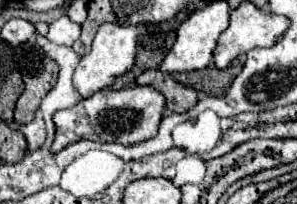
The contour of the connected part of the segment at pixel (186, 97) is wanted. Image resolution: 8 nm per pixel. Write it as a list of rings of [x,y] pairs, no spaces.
[[[158,69],[144,71],[136,79],[136,85],[148,85],[160,91],[166,97],[166,107],[172,113],[186,113],[190,107],[194,107],[196,97],[198,97],[198,93],[192,87],[184,87],[176,83],[168,73],[160,73]]]

